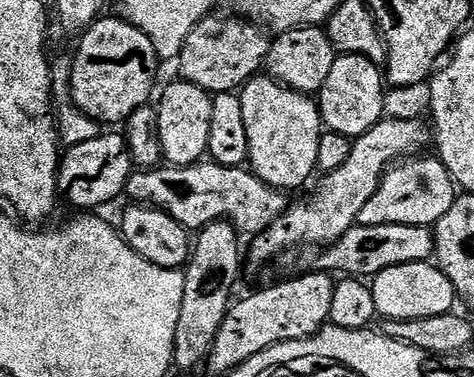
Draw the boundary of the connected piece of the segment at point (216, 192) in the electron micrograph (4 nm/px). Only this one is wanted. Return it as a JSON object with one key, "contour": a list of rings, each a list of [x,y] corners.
{"contour":[[[211,161],[190,163],[187,167],[161,165],[133,170],[128,178],[126,195],[133,204],[156,207],[189,232],[199,232],[206,225],[227,219],[244,237],[262,234],[290,206],[290,199],[283,191],[266,185],[247,166],[227,167]]]}

